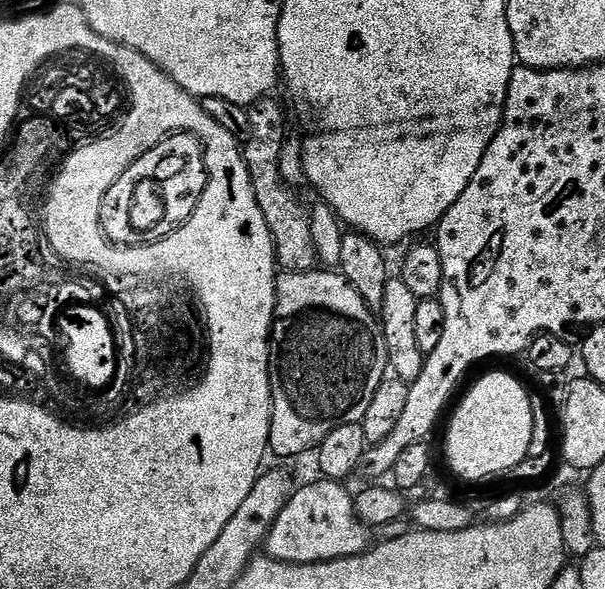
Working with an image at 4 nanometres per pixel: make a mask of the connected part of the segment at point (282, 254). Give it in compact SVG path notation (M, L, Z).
M267 96L249 107L250 132L244 139L244 157L248 176L252 180L252 192L256 194L256 204L264 214L268 232L272 232L274 254L278 265L287 274L299 274L315 269L319 265L316 244L312 244L312 228L307 207L298 203L293 189L286 185L280 176L284 161L282 155L282 110L274 103L273 97Z

